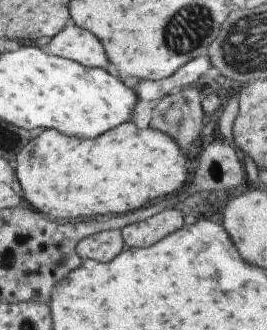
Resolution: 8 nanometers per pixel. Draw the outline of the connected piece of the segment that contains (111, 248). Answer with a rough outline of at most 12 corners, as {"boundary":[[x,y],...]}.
{"boundary":[[120,230],[79,240],[81,259],[107,262],[125,247]]}

